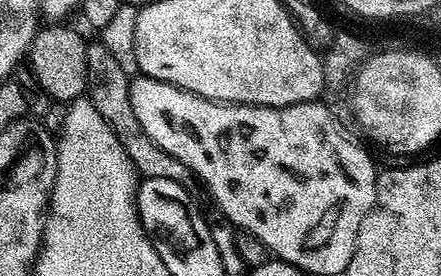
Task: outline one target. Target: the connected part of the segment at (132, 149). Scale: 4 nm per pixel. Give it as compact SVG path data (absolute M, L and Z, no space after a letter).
M86 43L86 78L88 79L88 91L86 98L106 118L110 130L118 138L122 150L130 158L132 165L136 167L137 173L144 178L166 178L178 182L187 192L195 193L198 181L195 174L188 169L174 154L166 154L162 146L158 146L142 130L138 118L134 118L134 106L130 106L130 72L120 65L120 60L104 44Z

